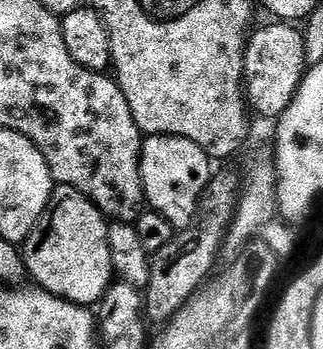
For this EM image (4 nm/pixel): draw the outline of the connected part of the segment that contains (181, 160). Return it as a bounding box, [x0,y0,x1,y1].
[139,136,213,230]

